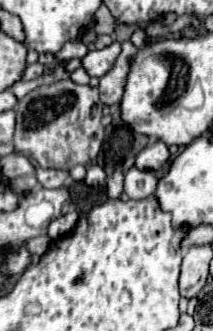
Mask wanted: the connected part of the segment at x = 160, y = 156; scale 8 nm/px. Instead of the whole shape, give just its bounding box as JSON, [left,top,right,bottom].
[135,142,169,172]

